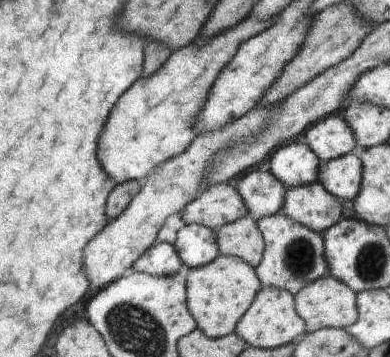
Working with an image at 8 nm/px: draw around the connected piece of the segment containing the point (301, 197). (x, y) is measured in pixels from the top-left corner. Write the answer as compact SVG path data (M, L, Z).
M318 181L288 188L281 213L313 231L323 233L342 218L343 203Z

